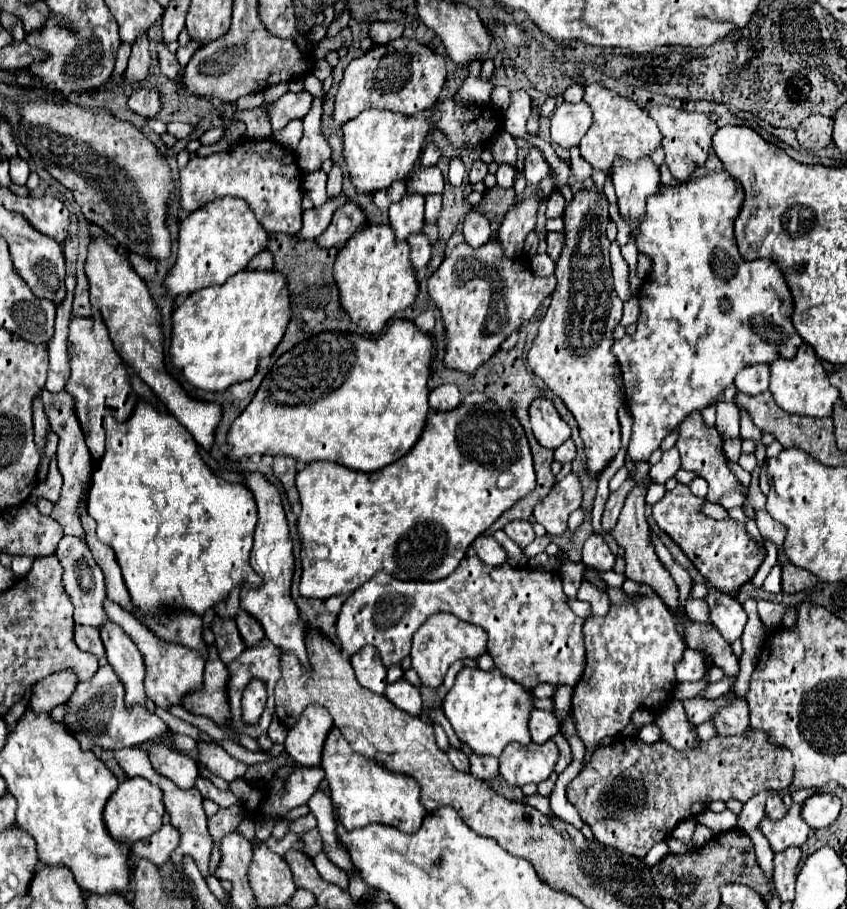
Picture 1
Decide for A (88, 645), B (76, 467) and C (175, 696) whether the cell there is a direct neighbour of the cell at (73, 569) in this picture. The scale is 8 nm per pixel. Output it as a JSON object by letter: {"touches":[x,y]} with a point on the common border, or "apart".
{"A":{"touches":[88,625]},"B":{"touches":[74,536]},"C":{"touches":[103,609]}}

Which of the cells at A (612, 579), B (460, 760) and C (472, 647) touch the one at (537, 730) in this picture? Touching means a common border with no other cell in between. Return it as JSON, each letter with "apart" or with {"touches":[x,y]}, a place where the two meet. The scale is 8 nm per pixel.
{"A":"apart","B":"apart","C":"apart"}

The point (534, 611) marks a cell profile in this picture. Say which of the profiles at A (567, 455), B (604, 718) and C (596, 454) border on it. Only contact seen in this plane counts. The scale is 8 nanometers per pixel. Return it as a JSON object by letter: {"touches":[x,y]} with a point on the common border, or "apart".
{"A":"apart","B":{"touches":[585,654]},"C":"apart"}

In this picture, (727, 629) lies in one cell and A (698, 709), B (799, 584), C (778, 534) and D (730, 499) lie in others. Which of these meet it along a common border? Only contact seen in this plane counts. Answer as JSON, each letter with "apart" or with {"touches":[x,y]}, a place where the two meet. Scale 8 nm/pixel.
{"A":"apart","B":"apart","C":"apart","D":"apart"}

